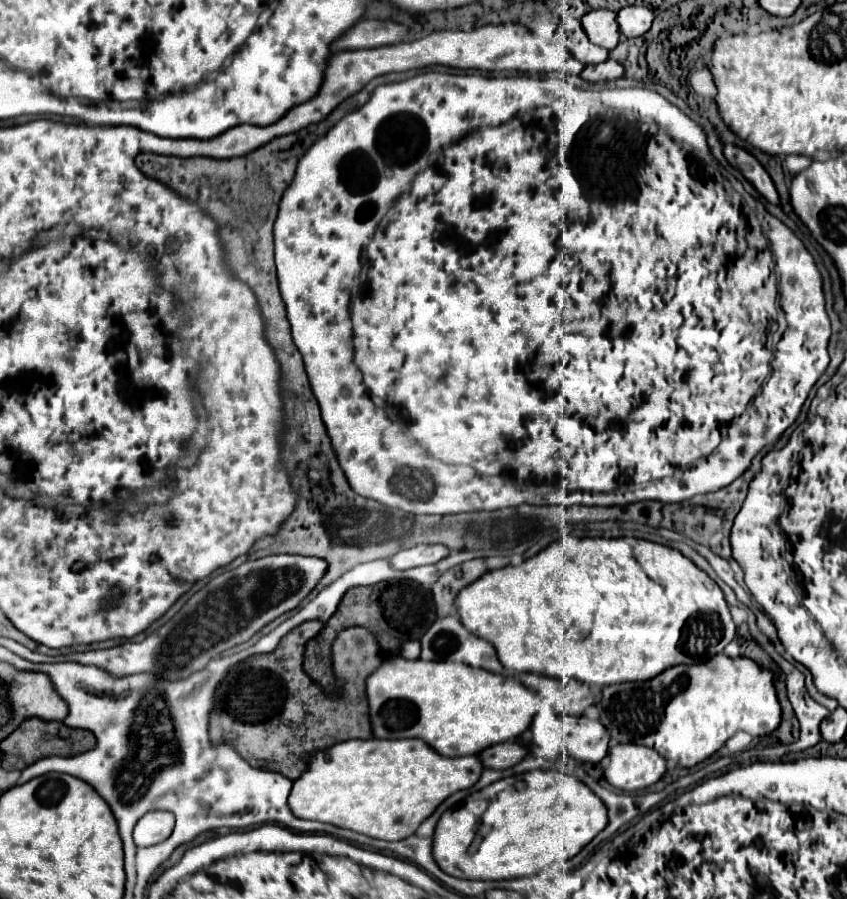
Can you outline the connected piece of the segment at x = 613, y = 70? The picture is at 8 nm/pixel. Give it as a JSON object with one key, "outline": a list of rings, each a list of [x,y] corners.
{"outline":[[[607,59],[607,61],[597,63],[597,65],[587,65],[587,67],[583,69],[581,77],[583,77],[585,81],[591,81],[591,83],[595,83],[595,81],[611,81],[611,79],[623,77],[623,71],[625,71],[625,69],[623,69],[621,63],[617,63],[617,61],[613,61],[613,59]]]}

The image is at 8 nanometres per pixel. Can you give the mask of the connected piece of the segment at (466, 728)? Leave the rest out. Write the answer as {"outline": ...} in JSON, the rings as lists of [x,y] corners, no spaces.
{"outline":[[[403,657],[385,659],[383,665],[373,675],[369,675],[367,697],[375,737],[423,739],[445,757],[477,755],[489,745],[497,745],[491,741],[509,741],[521,735],[525,729],[529,729],[539,705],[539,695],[521,685],[513,675],[497,675],[485,669],[469,667],[465,663],[427,663],[421,659],[407,661]]]}

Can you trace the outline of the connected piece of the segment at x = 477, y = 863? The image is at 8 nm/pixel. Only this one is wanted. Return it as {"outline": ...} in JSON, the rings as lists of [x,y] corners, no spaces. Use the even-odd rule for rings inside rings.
{"outline":[[[529,771],[505,777],[489,787],[469,795],[457,809],[445,811],[437,823],[433,837],[433,855],[437,865],[459,879],[517,879],[535,875],[541,869],[575,857],[593,837],[607,827],[605,803],[579,779],[561,771]]]}

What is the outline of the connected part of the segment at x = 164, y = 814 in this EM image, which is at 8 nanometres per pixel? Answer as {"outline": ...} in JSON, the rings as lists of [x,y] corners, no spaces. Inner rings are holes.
{"outline":[[[149,811],[145,813],[135,829],[133,829],[133,839],[139,847],[151,847],[161,841],[165,841],[175,825],[175,817],[169,811]]]}

